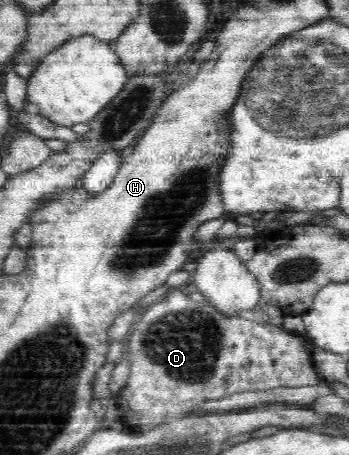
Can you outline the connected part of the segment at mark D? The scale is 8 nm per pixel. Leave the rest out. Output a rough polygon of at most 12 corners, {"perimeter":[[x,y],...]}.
{"perimeter":[[182,291],[142,313],[125,426],[323,381],[304,336]]}

